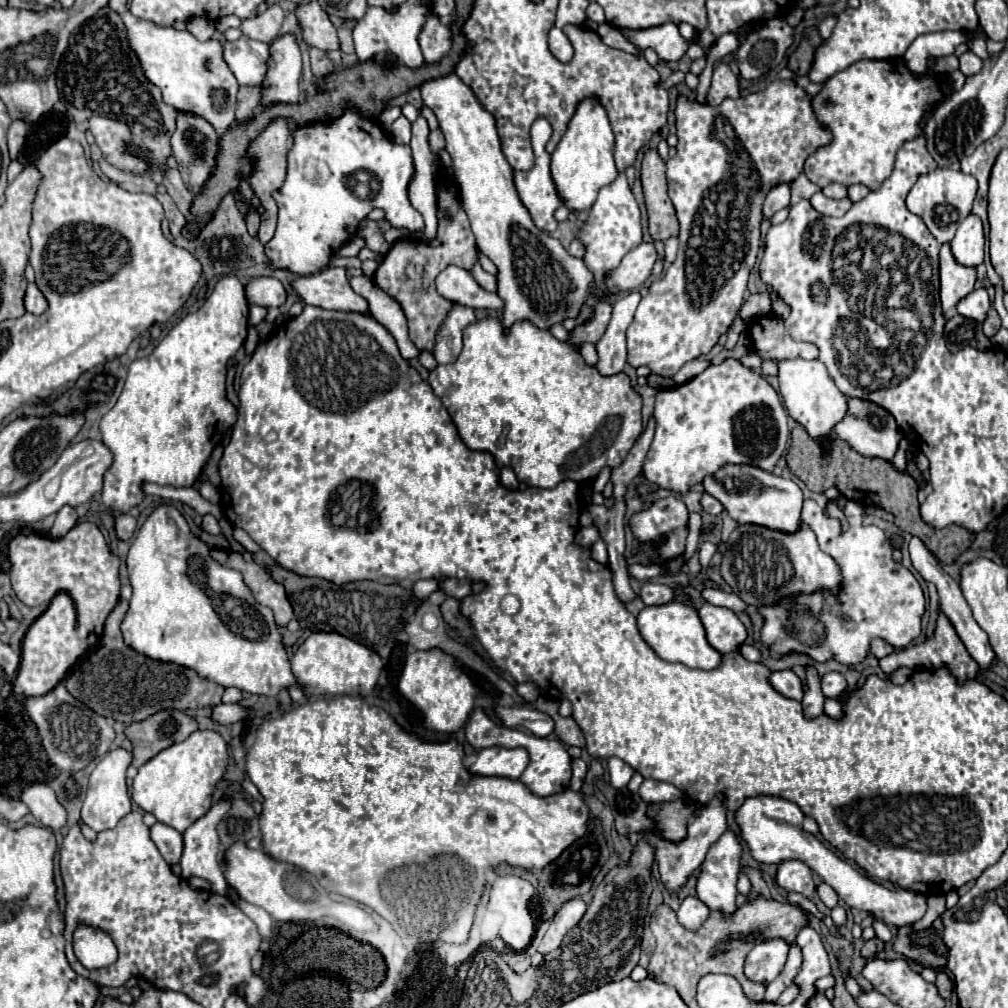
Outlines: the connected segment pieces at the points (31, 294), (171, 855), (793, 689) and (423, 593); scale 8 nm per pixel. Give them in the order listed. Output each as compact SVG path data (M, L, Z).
M34 282L28 284L24 304L26 304L26 310L28 310L30 314L40 315L48 310L48 300L44 298L44 294L38 290L38 286L36 286Z
M156 822L152 828L150 828L150 836L152 836L152 842L156 844L156 848L160 850L160 854L164 856L164 860L168 864L176 864L180 860L180 854L182 854L182 834L166 824L160 824Z
M780 670L780 672L772 672L770 676L770 684L784 694L786 698L792 700L802 700L802 680L792 672L792 670Z
M428 578L428 580L418 580L418 582L414 582L412 588L414 588L414 596L418 596L418 598L428 598L438 586L438 580Z

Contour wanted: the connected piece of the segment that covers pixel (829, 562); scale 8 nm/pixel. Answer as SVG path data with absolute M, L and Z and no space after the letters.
M754 524L738 526L726 544L720 574L732 592L752 606L774 606L782 598L824 590L838 594L844 588L840 566L832 556L820 550L814 532L806 524L802 524L794 536L770 532L768 528L758 528Z

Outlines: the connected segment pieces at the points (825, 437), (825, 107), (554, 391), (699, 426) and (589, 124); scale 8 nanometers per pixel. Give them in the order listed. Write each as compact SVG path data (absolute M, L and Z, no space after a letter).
M778 360L778 378L780 378L780 394L784 398L784 406L790 416L804 426L812 440L816 440L824 454L830 454L830 442L834 436L834 426L848 414L848 400L838 390L834 380L830 378L826 366L820 360Z
M892 58L892 60L860 60L852 64L850 68L836 72L830 80L824 82L824 88L820 94L814 96L814 112L822 124L826 124L834 140L826 148L818 148L806 164L804 164L804 174L808 176L810 182L818 186L826 186L830 182L840 182L844 186L852 184L866 184L872 190L882 184L886 176L890 176L894 168L894 156L896 150L906 142L912 140L914 136L920 134L918 122L924 112L932 110L942 98L948 96L948 80L942 76L914 76L902 58Z
M484 318L484 320L478 320L476 324L470 324L464 330L464 350L458 356L458 360L454 364L438 366L436 370L432 370L428 384L432 386L434 394L444 402L448 414L452 416L452 420L458 428L460 438L464 440L464 444L470 450L492 454L492 458L496 458L496 466L510 466L520 482L524 482L526 486L534 486L534 488L556 488L558 482L564 482L564 480L586 482L586 480L590 480L590 476L598 476L600 470L606 468L606 464L610 468L614 468L614 464L622 464L622 458L630 452L632 444L636 442L636 438L642 432L642 396L632 388L630 378L624 372L614 374L614 376L602 376L596 366L588 366L584 362L584 358L580 356L580 352L576 348L556 340L550 332L542 332L542 330L534 328L534 324L530 324L526 320L514 324L510 328L508 336L502 334L502 324L496 318Z
M728 358L722 364L708 366L690 382L660 390L656 396L654 418L656 434L646 454L642 474L648 482L678 496L688 494L696 484L702 484L706 476L712 476L726 464L750 464L772 472L780 456L786 452L786 444L790 438L788 414L778 398L778 392L758 372L742 366L736 358Z
M584 98L578 102L576 112L568 124L566 134L558 142L556 150L552 152L552 178L556 182L556 188L564 200L564 206L570 210L588 210L592 208L600 188L612 184L618 176L618 170L614 166L612 158L614 148L614 132L610 126L610 120L606 116L606 110L596 98Z

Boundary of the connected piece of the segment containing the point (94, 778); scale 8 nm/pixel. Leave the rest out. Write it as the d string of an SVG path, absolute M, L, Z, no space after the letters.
M116 748L108 752L98 766L90 774L90 786L86 792L86 800L82 804L82 822L88 824L94 832L102 832L108 828L114 828L126 814L130 814L130 796L126 786L126 768L132 764L132 752L124 748Z

